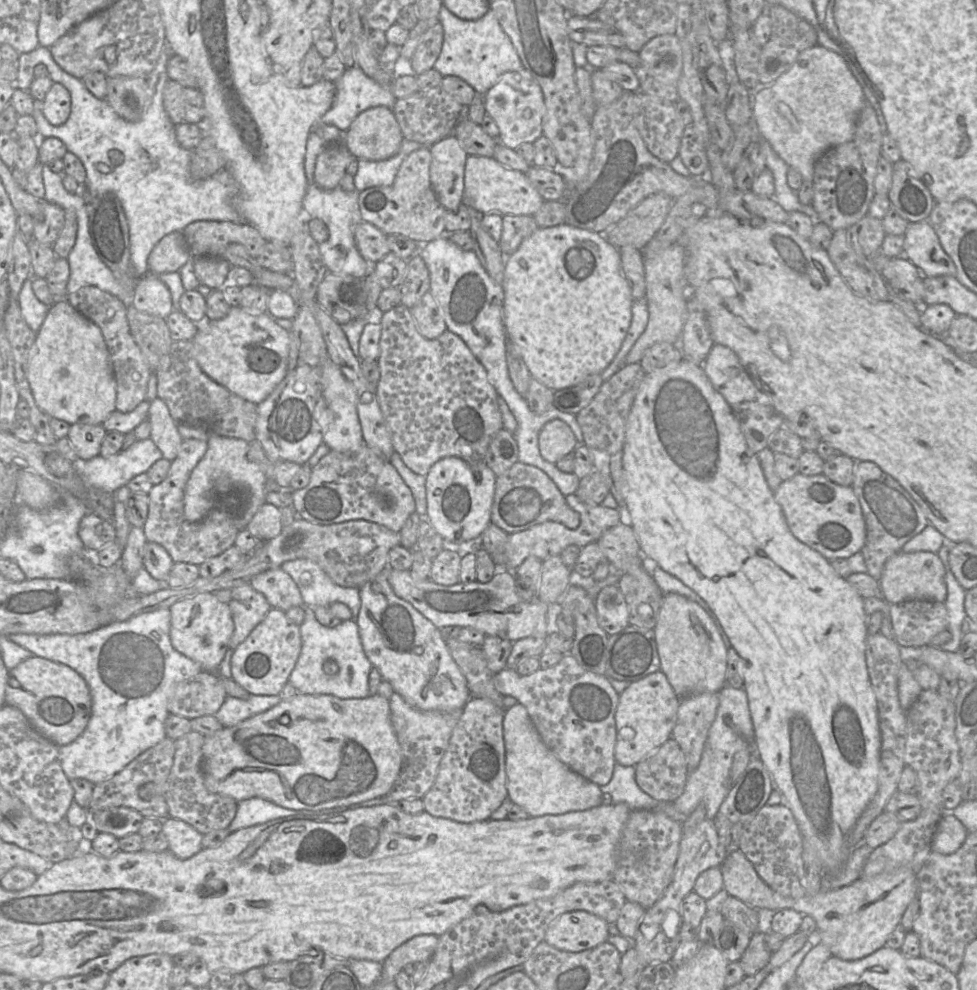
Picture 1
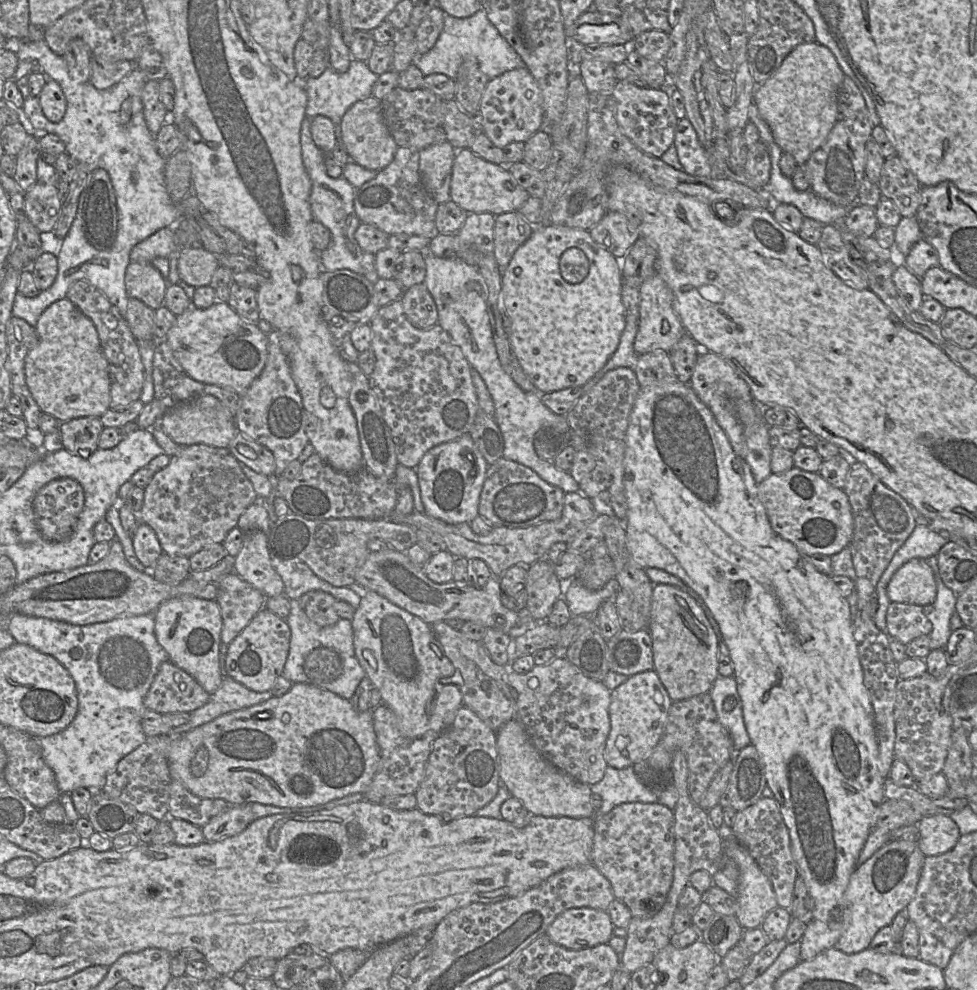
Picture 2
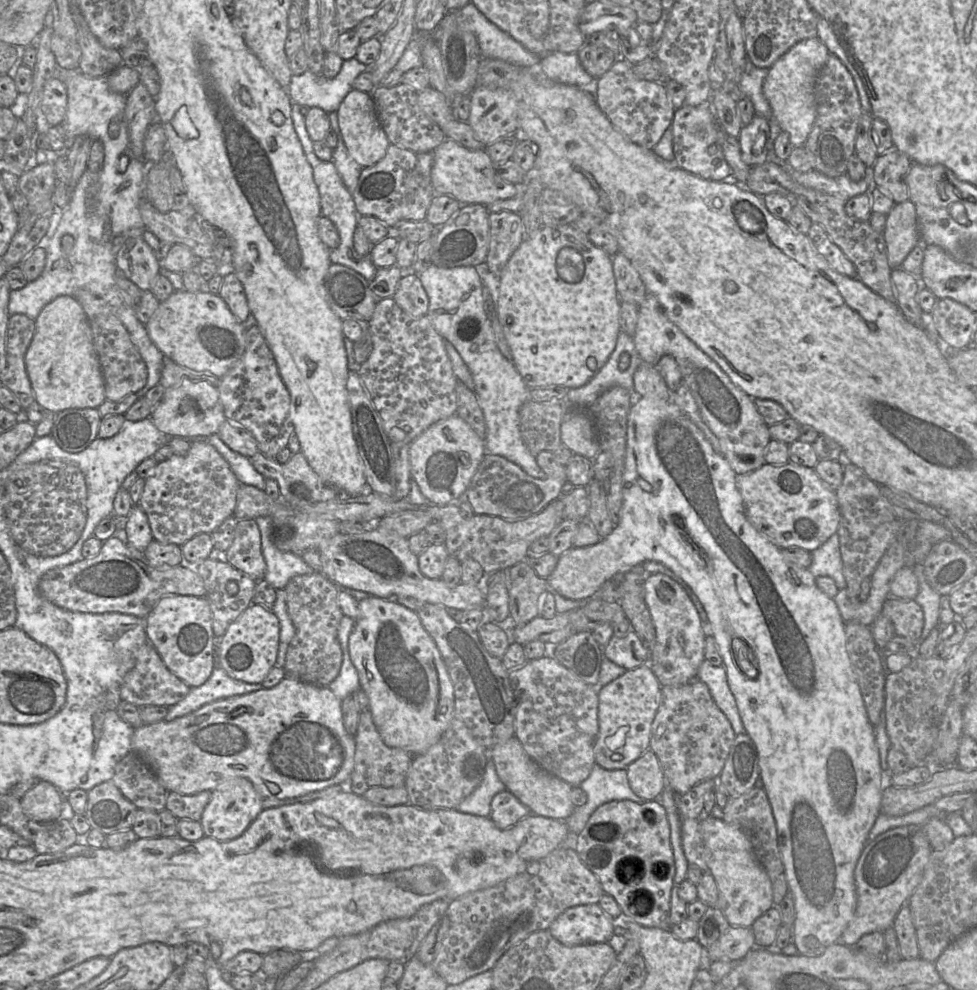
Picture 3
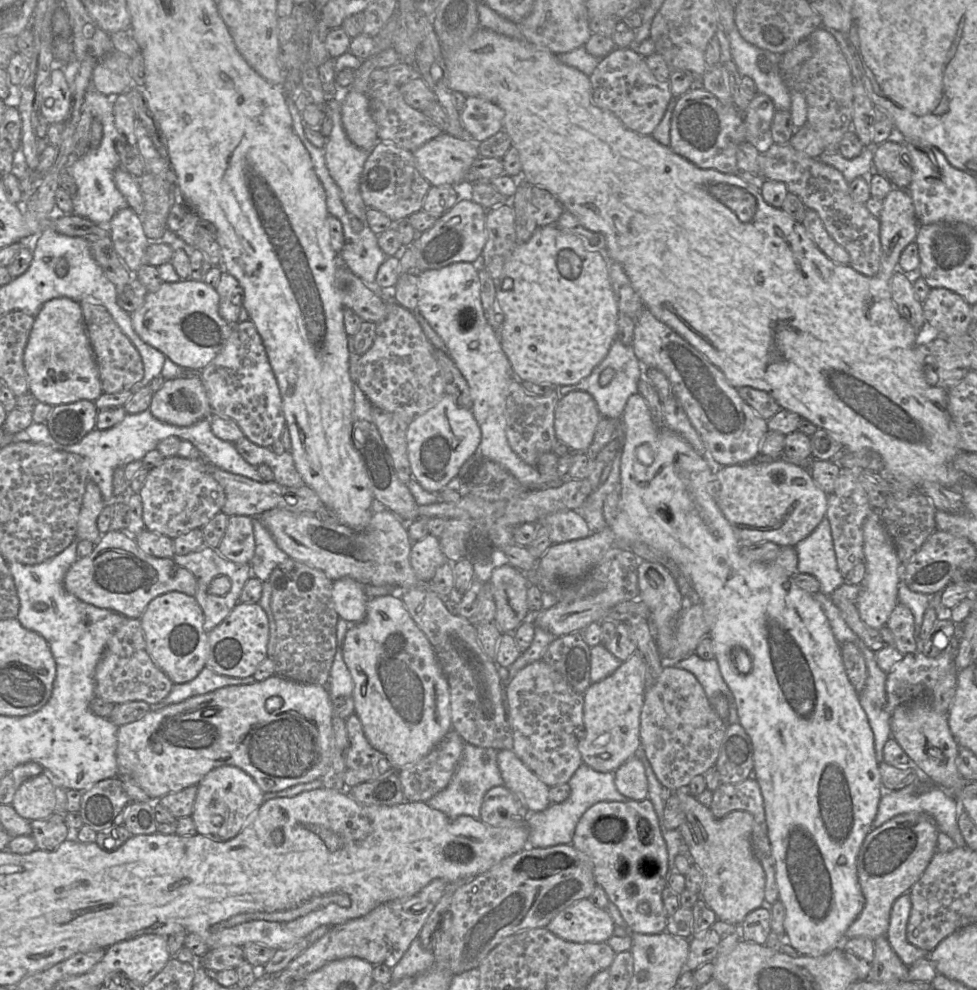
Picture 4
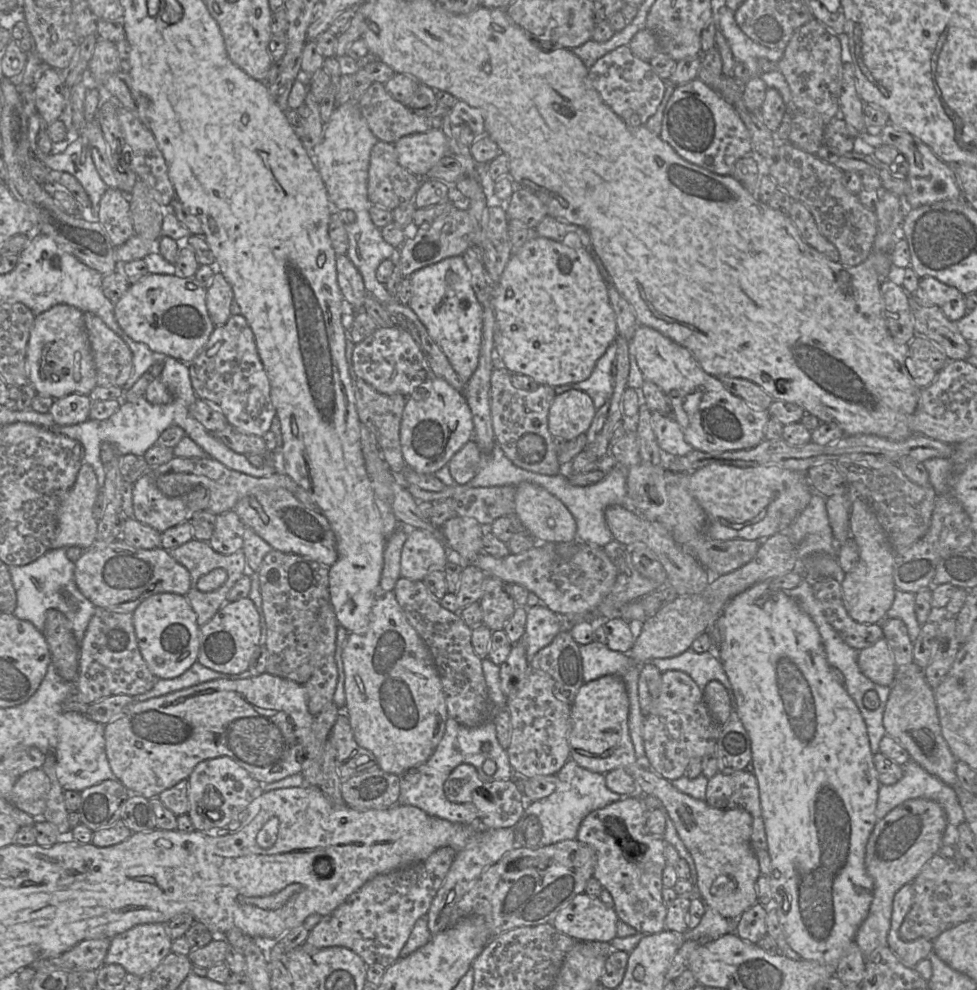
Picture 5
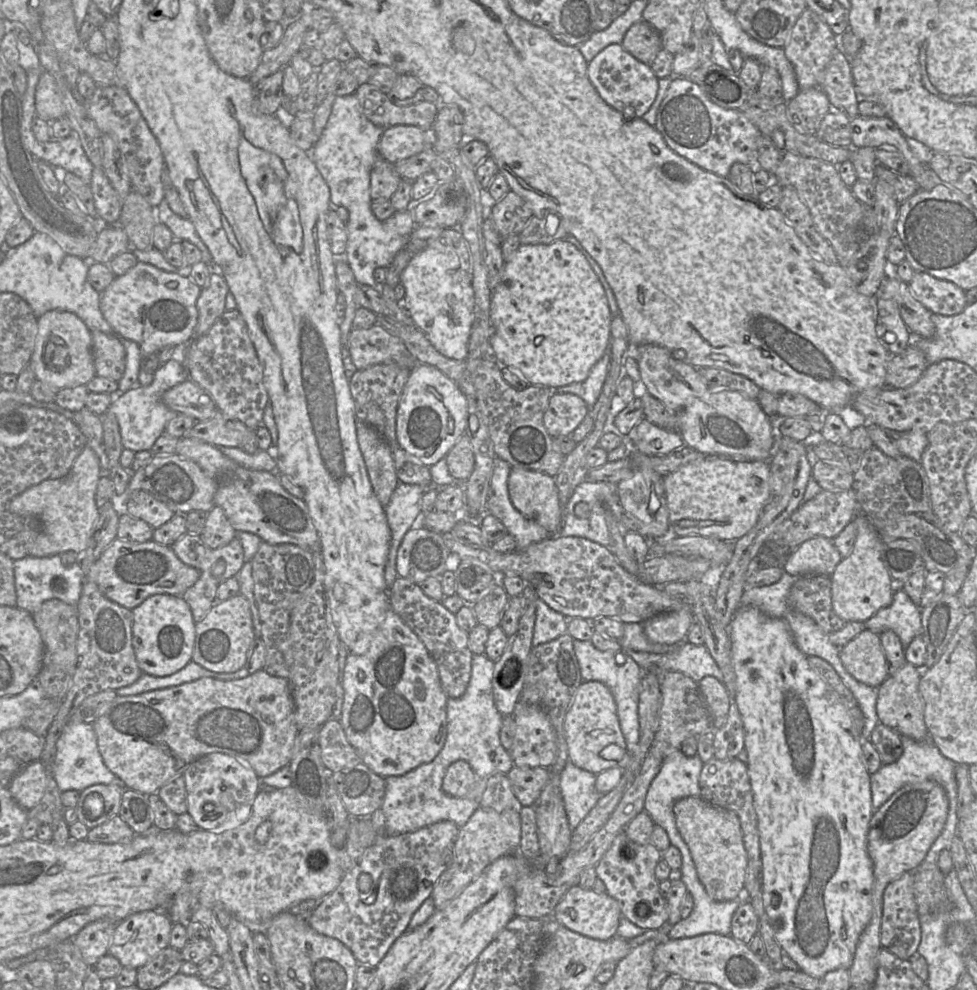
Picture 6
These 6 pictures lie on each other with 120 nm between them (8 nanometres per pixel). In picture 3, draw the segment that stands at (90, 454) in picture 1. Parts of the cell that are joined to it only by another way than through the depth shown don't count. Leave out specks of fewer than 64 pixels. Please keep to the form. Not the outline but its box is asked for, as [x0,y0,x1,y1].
[50,408,102,453]

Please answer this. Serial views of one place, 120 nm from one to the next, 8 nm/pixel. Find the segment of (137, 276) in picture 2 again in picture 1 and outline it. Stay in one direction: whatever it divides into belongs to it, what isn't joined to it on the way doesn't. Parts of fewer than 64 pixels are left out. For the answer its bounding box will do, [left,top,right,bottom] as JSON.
[132,273,174,319]

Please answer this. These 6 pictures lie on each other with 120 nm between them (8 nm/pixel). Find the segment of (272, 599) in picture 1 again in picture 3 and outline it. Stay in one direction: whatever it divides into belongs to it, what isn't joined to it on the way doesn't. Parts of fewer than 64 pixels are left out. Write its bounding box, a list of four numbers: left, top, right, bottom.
[225,519,267,580]

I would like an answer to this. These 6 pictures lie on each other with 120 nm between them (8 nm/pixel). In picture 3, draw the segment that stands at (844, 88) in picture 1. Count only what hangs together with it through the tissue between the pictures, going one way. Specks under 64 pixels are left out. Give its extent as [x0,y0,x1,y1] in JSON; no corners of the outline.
[763,37,829,147]

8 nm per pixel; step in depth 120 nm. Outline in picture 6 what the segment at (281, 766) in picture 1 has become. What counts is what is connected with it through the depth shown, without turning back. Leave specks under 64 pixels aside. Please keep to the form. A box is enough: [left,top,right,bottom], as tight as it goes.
[92,669,299,795]

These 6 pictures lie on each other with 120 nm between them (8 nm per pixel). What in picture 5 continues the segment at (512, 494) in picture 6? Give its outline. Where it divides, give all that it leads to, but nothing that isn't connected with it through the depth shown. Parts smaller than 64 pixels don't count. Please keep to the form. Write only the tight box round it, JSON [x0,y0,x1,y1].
[515,482,576,543]

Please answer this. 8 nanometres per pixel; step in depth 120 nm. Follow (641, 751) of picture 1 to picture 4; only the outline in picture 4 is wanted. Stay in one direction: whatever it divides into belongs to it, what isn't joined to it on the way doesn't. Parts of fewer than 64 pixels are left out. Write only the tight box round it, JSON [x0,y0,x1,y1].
[578,651,645,772]

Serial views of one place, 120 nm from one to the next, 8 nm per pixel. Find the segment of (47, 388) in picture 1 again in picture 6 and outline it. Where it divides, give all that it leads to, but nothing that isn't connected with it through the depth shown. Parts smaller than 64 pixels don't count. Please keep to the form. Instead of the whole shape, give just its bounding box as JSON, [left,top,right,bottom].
[30,310,96,391]

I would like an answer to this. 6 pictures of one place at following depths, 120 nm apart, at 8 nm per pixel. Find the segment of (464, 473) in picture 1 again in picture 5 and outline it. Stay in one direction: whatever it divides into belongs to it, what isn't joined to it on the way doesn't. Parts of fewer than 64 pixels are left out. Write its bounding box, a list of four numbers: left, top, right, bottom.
[400,376,473,475]

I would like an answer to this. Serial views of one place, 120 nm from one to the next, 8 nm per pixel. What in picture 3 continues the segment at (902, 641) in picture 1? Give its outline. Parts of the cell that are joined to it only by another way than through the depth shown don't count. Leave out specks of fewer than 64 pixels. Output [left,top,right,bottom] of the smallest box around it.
[881,597,924,644]

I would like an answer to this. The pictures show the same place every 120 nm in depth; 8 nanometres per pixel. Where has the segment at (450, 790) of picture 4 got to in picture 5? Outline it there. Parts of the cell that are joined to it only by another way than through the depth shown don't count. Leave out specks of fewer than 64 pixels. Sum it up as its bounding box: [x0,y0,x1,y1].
[397,717,514,824]

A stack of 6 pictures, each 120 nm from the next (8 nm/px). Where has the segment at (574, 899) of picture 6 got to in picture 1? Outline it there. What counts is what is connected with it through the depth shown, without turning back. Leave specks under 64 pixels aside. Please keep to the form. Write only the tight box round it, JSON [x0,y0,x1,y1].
[544,910,610,952]

